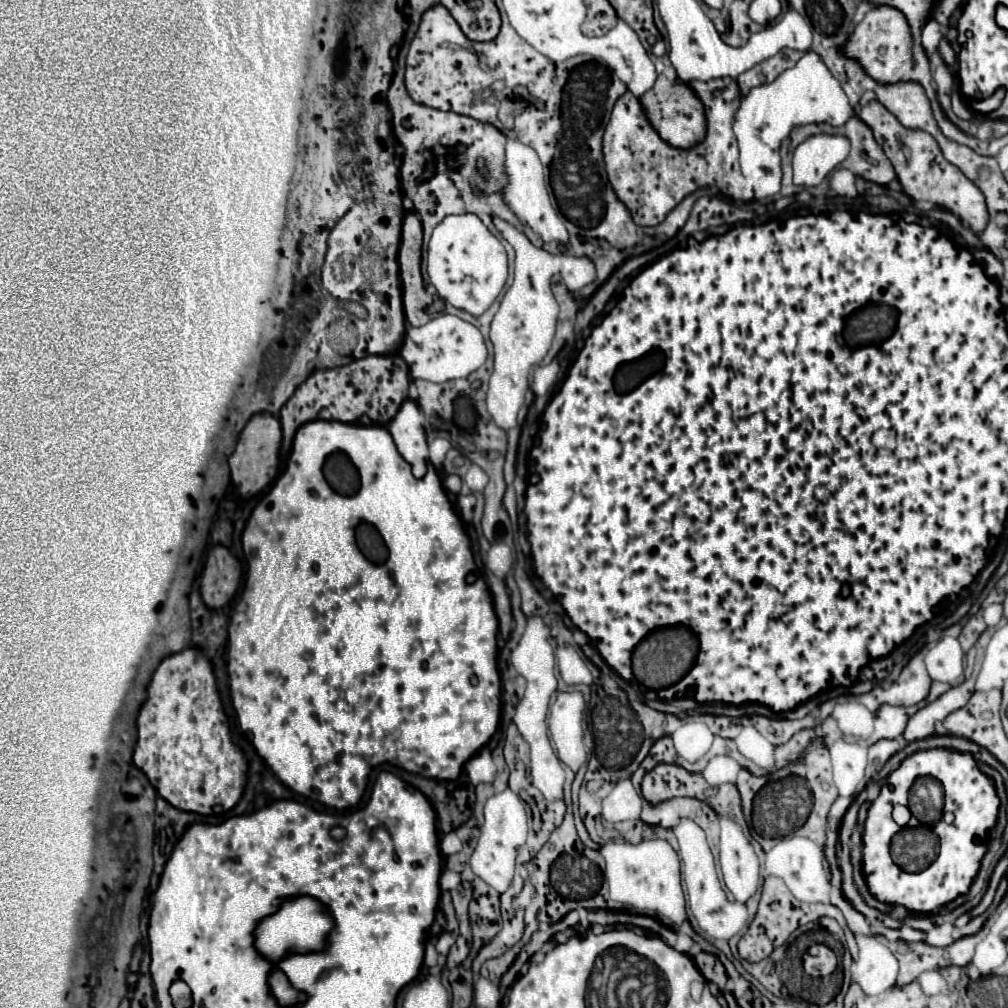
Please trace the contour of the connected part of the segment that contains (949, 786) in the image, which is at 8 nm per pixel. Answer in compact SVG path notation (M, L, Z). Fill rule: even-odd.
M925 749L909 755L907 759L903 759L899 769L895 769L885 779L885 783L881 785L879 797L869 807L865 833L863 833L863 873L867 879L869 891L879 901L885 901L891 905L903 905L915 913L935 913L945 903L969 891L979 871L981 859L987 851L987 845L985 845L987 833L995 827L997 813L999 813L999 797L995 793L993 779L979 771L975 757L971 753L959 753L951 749ZM921 775L931 775L943 783L945 811L947 809L953 811L955 821L947 825L941 819L935 825L941 847L939 847L939 855L929 865L929 869L923 869L919 873L907 873L893 863L889 853L891 837L901 829L893 821L891 811L895 803L907 803L909 787Z

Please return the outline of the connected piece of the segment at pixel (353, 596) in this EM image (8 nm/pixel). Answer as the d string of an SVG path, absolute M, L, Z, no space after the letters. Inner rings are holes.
M335 421L305 423L295 435L285 473L277 479L267 497L253 509L241 541L249 563L249 573L247 587L233 611L233 627L229 625L227 671L239 725L243 731L247 729L253 735L257 753L275 771L275 775L293 791L335 809L355 807L367 787L369 767L381 763L393 763L431 779L459 779L465 763L490 741L500 722L501 677L497 669L499 621L493 609L491 593L485 585L485 579L479 575L469 547L469 537L443 490L435 467L427 463L425 477L415 479L411 465L399 455L393 437L385 427L361 427ZM359 521L373 523L379 529L389 549L389 559L383 565L373 565L359 551L353 535L353 529Z

